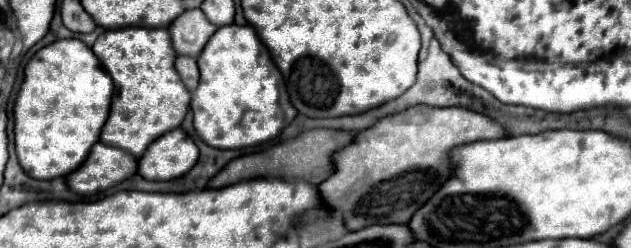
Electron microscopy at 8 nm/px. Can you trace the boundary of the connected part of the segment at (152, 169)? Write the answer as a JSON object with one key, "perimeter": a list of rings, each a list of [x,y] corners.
{"perimeter":[[[174,129],[158,137],[138,159],[138,173],[148,181],[168,181],[186,175],[198,161],[198,147],[184,133],[184,129]]]}

